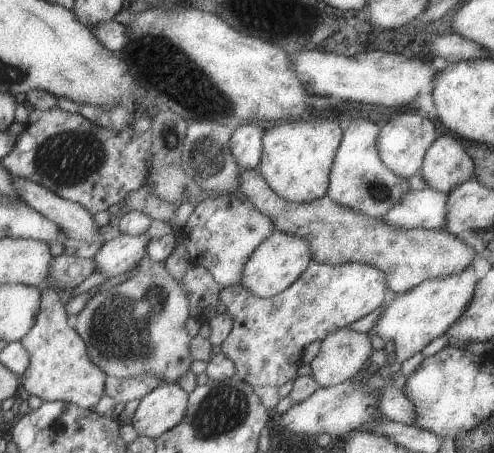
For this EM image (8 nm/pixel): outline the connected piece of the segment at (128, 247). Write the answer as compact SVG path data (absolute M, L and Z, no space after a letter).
M121 233L116 239L106 240L93 259L96 271L118 277L142 267L150 239L148 234L130 236Z

